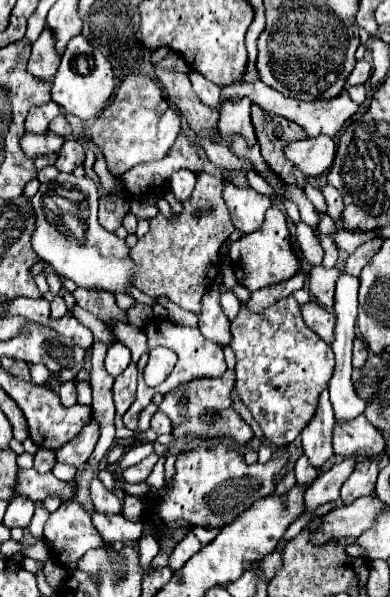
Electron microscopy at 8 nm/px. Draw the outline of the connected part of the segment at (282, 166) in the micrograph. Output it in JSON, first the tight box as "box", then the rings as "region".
{"box":[251,104,307,178],"region":[[[257,104],[251,106],[251,118],[253,118],[257,142],[261,146],[261,154],[269,164],[269,168],[281,178],[291,176],[297,168],[293,168],[289,160],[285,160],[285,144],[303,140],[307,136],[305,130],[299,124],[293,124],[291,120],[261,112]]]}

